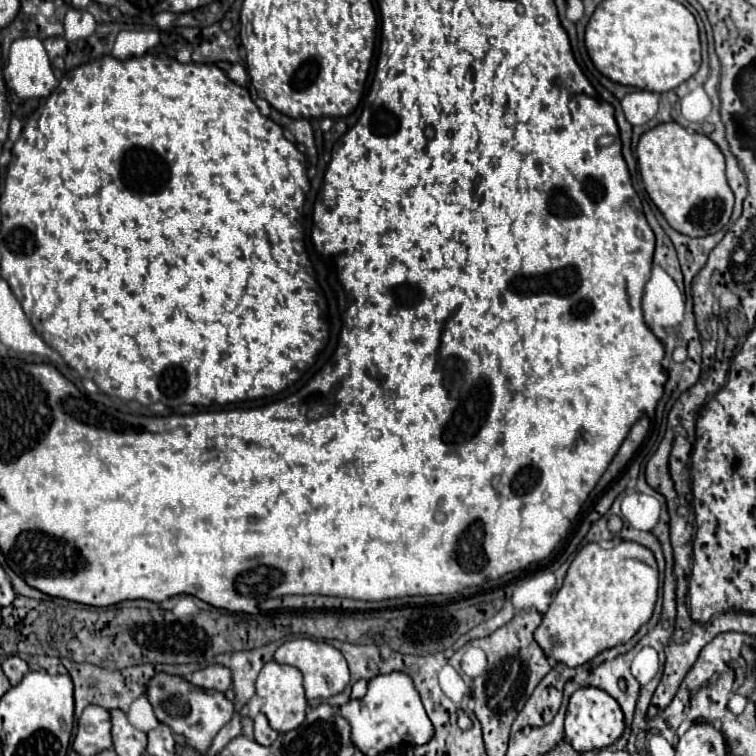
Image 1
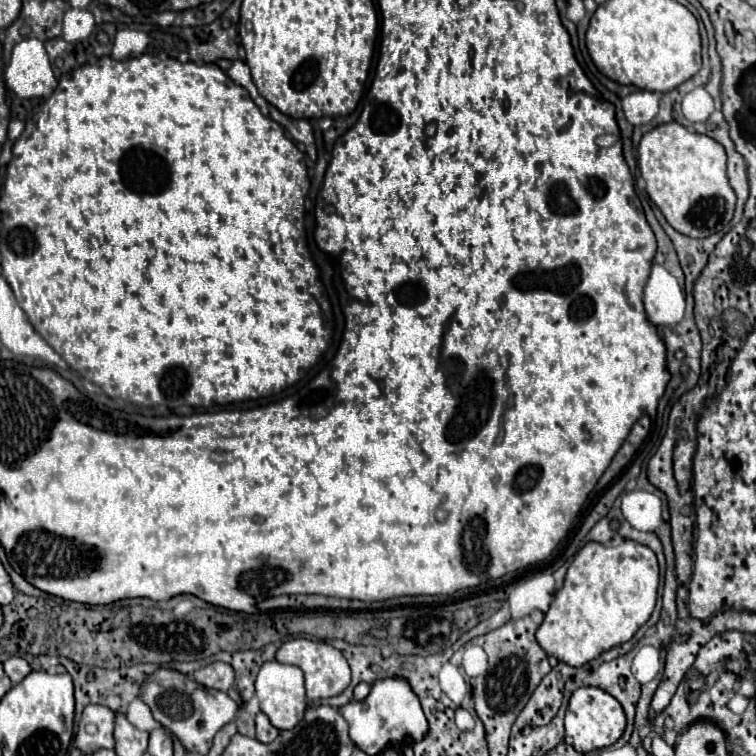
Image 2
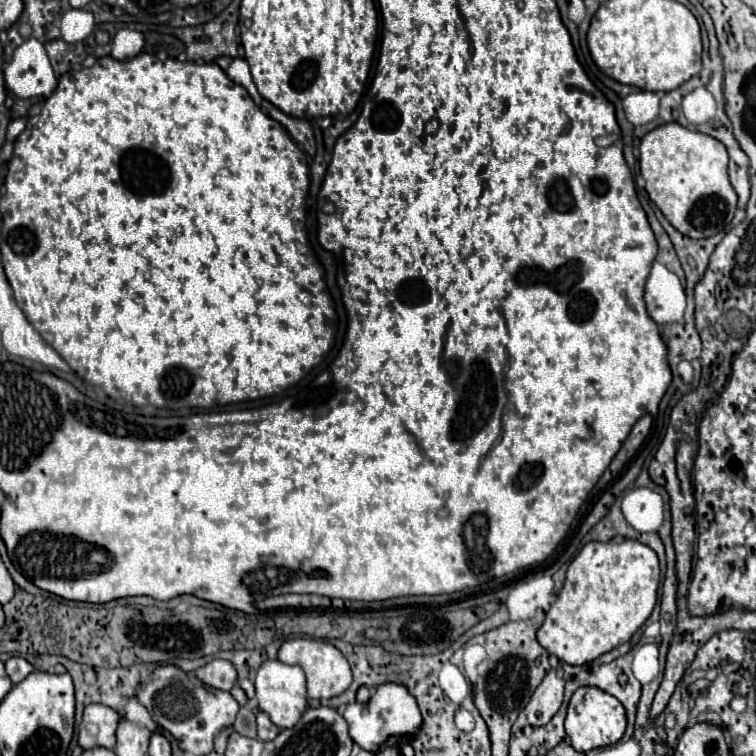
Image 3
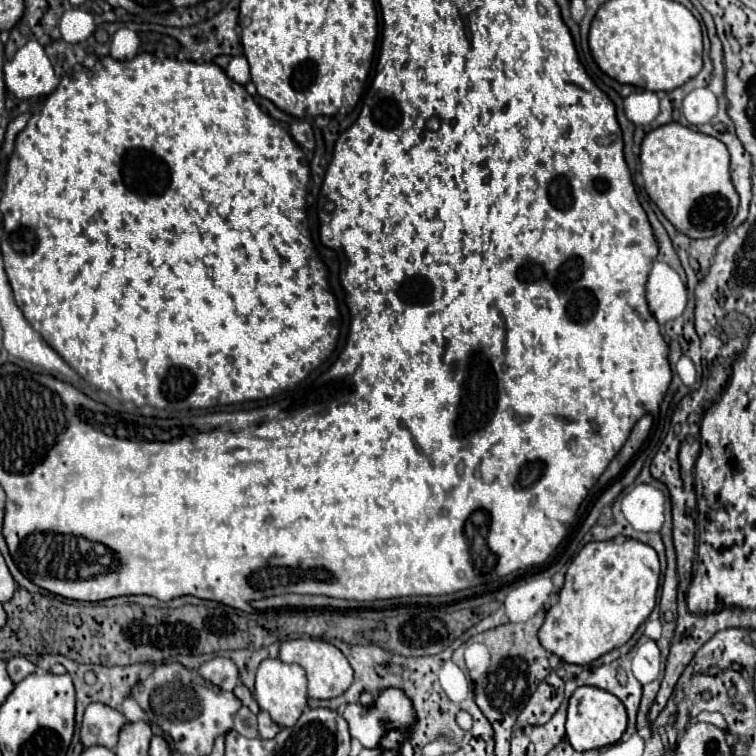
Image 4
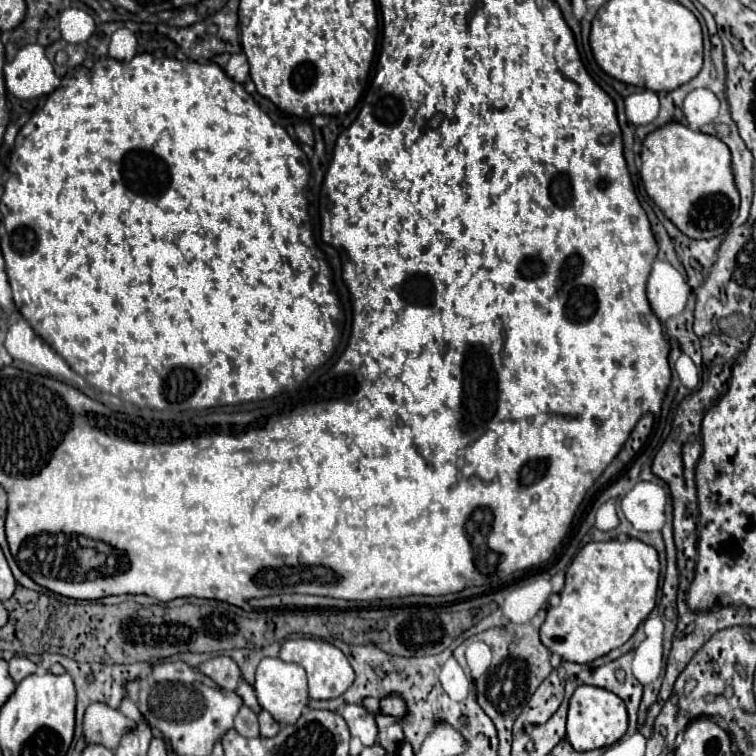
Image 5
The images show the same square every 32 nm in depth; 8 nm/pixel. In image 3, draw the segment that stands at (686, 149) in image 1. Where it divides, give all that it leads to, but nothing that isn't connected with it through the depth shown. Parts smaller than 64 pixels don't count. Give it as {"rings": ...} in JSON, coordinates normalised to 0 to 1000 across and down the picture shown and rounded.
{"rings":[[[884,161],[849,183],[844,214],[860,265],[897,307],[913,315],[939,315],[966,299],[976,259],[963,235],[963,201],[955,188]]]}

